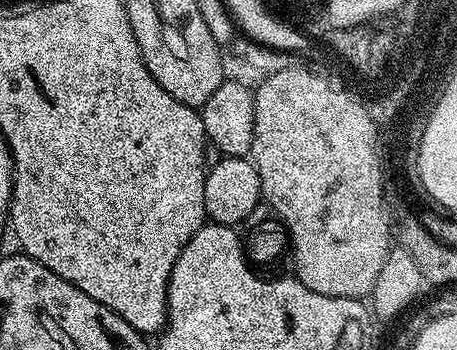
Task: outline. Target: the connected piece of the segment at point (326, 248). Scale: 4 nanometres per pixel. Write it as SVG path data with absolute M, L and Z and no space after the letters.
M295 67L287 70L287 74L275 74L275 78L271 78L271 82L267 82L267 86L263 86L263 90L254 87L253 93L255 95L255 115L253 116L253 144L249 157L259 173L263 189L262 201L275 209L291 234L294 277L298 278L301 284L305 284L305 288L309 288L313 292L321 292L321 296L366 299L370 295L371 289L377 284L377 276L381 276L381 268L387 263L389 247L393 242L389 224L383 223L383 214L380 213L379 174L376 169L375 153L372 149L371 122L367 122L367 114L363 114L363 110L359 110L359 106L355 106L355 102L351 102L347 91L342 95L335 94L335 91L323 85L318 78L299 74Z

